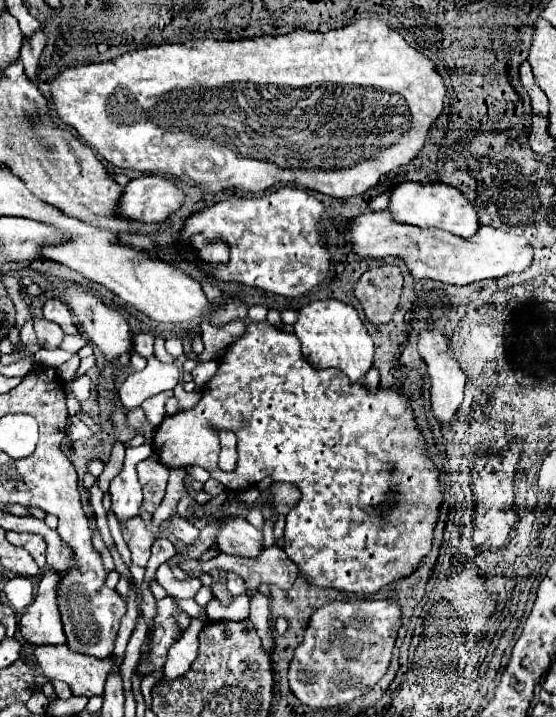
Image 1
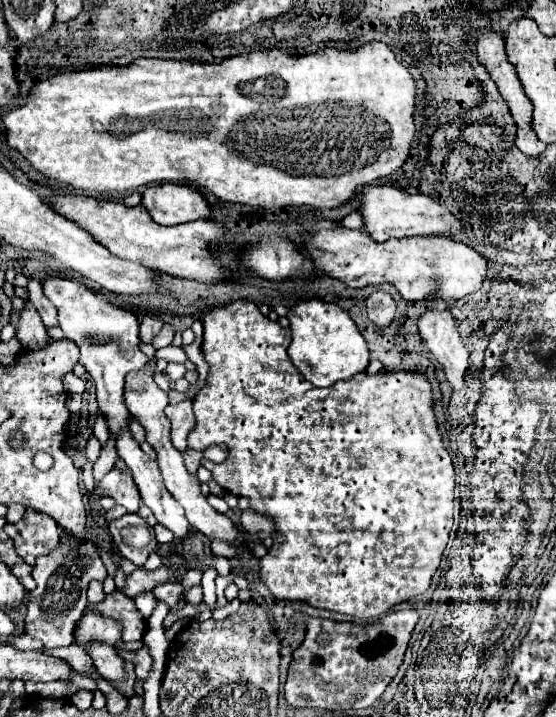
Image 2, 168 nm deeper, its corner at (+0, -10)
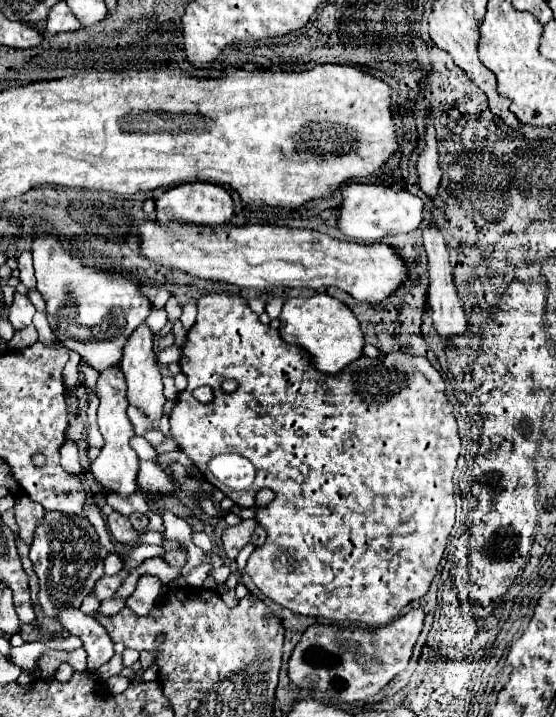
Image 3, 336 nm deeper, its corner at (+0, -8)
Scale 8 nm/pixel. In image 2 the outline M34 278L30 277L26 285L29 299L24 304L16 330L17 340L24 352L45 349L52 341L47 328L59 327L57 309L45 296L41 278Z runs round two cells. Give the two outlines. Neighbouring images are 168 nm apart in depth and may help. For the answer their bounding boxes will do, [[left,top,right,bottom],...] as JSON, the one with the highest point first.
[[26,277,59,328],[16,301,52,352]]

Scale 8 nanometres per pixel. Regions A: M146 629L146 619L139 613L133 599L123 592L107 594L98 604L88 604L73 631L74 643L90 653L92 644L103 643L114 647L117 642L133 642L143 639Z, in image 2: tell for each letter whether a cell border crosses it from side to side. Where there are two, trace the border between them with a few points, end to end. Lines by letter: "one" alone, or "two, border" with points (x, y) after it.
A: two, border (87, 609), (96, 609), (100, 613), (116, 619), (121, 625), (122, 640)

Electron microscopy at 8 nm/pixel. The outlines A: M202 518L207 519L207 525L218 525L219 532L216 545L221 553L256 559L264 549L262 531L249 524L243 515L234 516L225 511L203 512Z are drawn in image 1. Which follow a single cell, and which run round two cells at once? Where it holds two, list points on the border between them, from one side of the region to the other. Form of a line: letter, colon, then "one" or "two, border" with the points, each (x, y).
A: one

